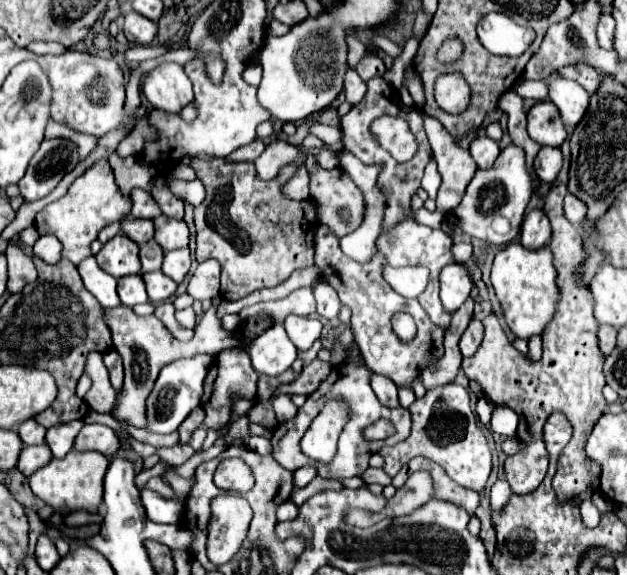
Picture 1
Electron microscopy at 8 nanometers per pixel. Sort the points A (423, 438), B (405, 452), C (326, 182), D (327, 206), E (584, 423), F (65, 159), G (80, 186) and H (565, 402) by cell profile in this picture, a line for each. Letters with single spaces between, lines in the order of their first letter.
A B
C D
E H
F
G

